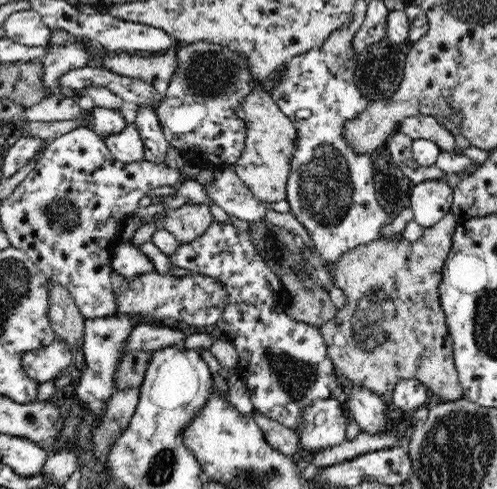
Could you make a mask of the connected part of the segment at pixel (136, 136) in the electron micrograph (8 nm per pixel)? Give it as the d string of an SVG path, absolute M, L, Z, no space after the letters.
M134 123L128 125L119 133L98 134L104 141L109 152L114 154L120 162L144 161L144 144L141 141L140 131Z

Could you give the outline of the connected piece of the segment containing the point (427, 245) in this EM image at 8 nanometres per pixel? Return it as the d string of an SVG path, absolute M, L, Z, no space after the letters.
M446 213L414 242L406 238L396 242L374 240L346 252L336 266L329 266L334 271L334 282L347 294L347 306L339 309L332 320L318 326L337 376L346 376L352 383L370 387L386 398L400 379L410 378L415 378L432 394L442 396L447 401L463 398L462 385L452 358L452 341L438 296L441 268L450 250L457 220L458 216L454 213Z

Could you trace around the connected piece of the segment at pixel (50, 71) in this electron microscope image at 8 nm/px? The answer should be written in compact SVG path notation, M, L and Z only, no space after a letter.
M82 45L58 46L49 48L47 58L43 60L42 89L46 93L62 90L59 80L69 71L86 66L86 62L94 57L88 57Z

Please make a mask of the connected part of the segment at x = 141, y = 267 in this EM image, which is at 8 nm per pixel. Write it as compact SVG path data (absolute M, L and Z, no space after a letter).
M119 242L112 251L111 267L124 278L154 271L153 262L131 242Z

